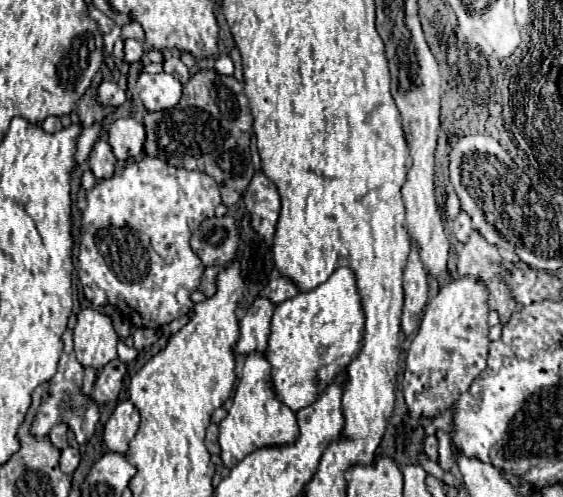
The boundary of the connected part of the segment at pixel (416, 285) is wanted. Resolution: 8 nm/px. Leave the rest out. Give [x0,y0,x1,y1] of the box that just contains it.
[401,242,427,336]

